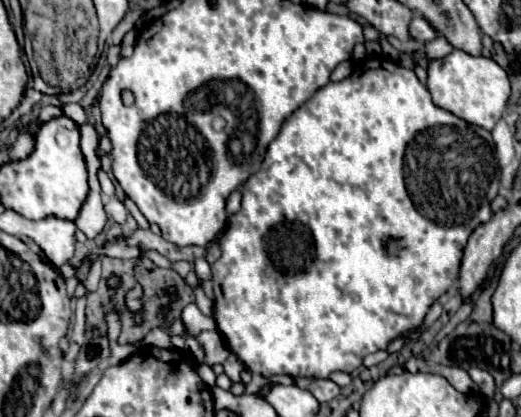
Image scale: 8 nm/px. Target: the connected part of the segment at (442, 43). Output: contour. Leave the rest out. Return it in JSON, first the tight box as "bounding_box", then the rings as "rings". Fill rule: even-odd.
{"bounding_box":[423,36,453,60],"rings":[[[437,36],[437,38],[431,40],[423,50],[425,50],[427,58],[433,60],[433,58],[443,58],[443,56],[451,54],[451,52],[453,52],[453,46],[451,46],[449,40],[445,40],[443,36]]]}

